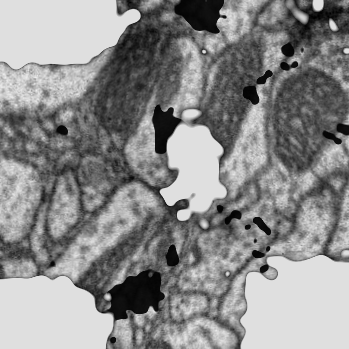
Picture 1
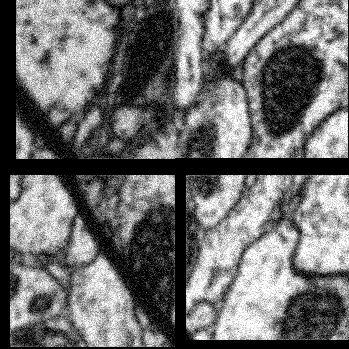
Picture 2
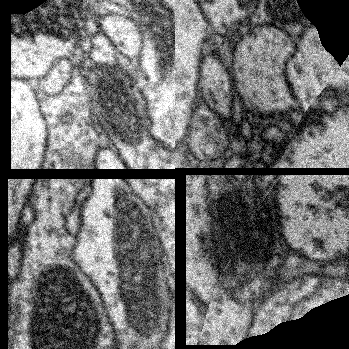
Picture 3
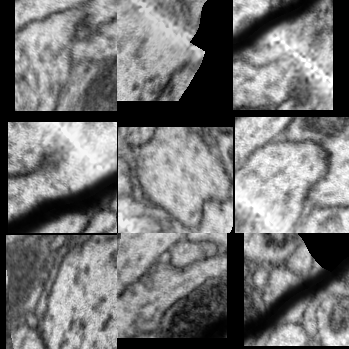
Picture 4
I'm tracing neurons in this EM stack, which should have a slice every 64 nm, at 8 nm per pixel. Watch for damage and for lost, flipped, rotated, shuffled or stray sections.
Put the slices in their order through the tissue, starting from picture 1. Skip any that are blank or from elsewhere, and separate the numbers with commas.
1, 3, 2, 4

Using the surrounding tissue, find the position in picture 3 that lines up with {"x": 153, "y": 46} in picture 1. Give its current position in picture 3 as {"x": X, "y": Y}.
{"x": 257, "y": 238}

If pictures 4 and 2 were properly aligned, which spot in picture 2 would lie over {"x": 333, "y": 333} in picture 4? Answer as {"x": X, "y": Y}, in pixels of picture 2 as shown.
{"x": 38, "y": 287}

